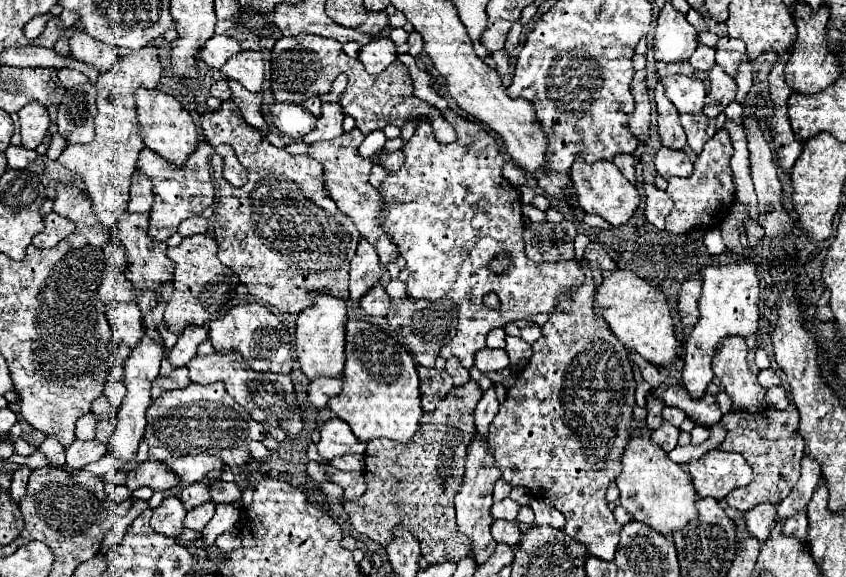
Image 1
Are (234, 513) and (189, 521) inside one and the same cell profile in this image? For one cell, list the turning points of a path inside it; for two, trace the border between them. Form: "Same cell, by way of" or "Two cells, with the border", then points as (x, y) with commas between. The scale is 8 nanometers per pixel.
Two cells, with the border (201, 533), (202, 530), (204, 530), (204, 528), (210, 523), (210, 520), (214, 517), (214, 514), (216, 513), (216, 504)

